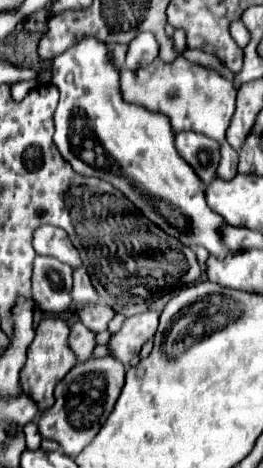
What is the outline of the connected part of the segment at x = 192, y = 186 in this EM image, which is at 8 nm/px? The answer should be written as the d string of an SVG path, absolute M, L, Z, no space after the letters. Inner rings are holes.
M83 40L83 44L77 44L75 48L69 48L63 52L63 56L53 58L53 84L61 92L59 106L55 110L55 134L53 140L61 152L63 158L71 162L75 172L81 176L95 176L101 180L107 180L115 188L119 188L135 206L137 210L155 222L161 230L165 230L169 236L181 240L185 246L203 246L209 250L209 254L223 260L231 254L231 250L223 244L221 226L225 224L223 216L215 214L207 202L205 202L205 184L195 174L195 170L179 156L175 148L175 134L171 130L171 124L167 116L149 112L143 106L127 104L119 92L119 72L107 58L109 46L99 44L97 40ZM155 202L171 204L179 210L179 220L171 220L169 216L163 216L155 212Z

